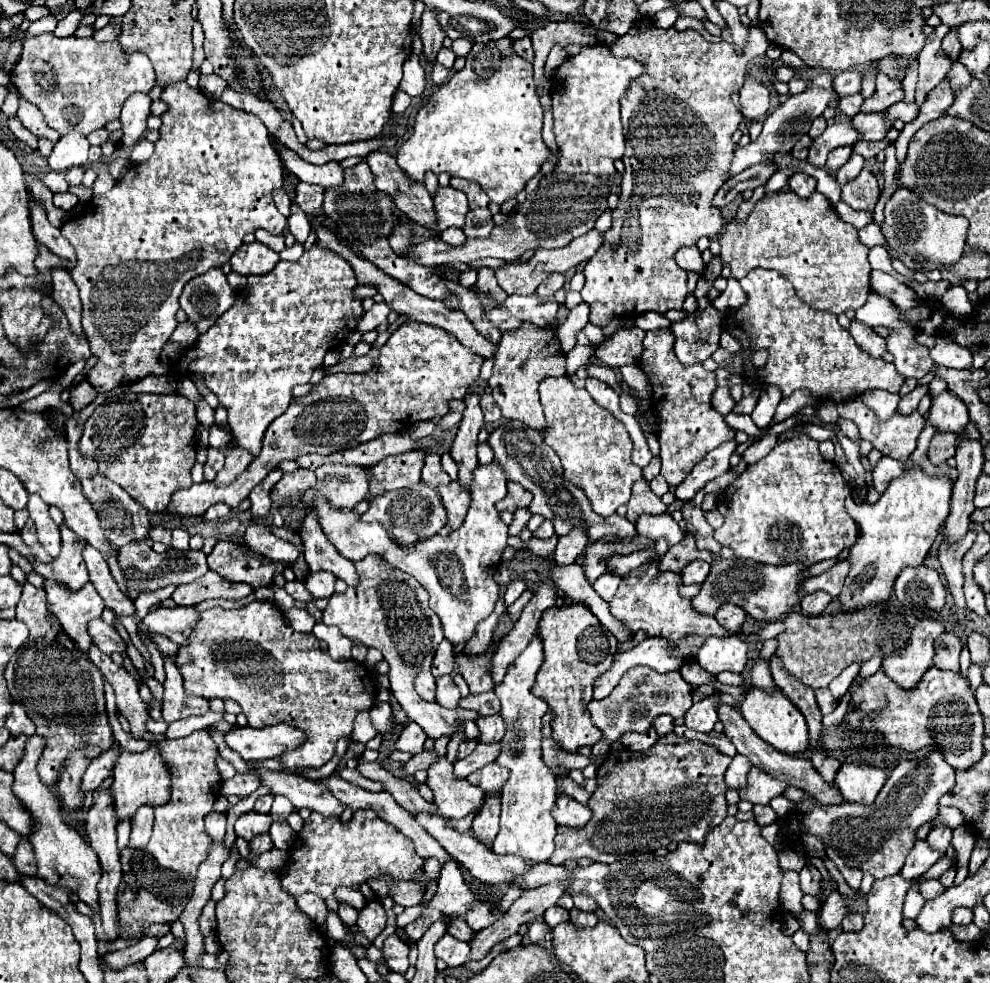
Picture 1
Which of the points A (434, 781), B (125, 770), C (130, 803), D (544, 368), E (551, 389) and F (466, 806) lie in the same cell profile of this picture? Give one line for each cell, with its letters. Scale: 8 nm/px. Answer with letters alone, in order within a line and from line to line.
A F
B C
D
E

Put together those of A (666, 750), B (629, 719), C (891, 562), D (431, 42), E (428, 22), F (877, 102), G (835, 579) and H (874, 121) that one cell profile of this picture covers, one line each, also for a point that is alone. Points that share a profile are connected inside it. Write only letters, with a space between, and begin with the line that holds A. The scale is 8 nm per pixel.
A
B
C
D E
F
G
H

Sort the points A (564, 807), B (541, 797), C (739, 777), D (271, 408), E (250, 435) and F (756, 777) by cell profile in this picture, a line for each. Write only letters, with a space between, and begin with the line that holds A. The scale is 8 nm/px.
A
B
C
D E
F

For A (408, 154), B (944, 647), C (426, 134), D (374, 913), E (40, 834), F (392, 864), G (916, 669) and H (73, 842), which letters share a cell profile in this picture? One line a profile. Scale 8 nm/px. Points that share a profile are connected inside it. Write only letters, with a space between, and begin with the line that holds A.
A C
B
D
E H
F
G

